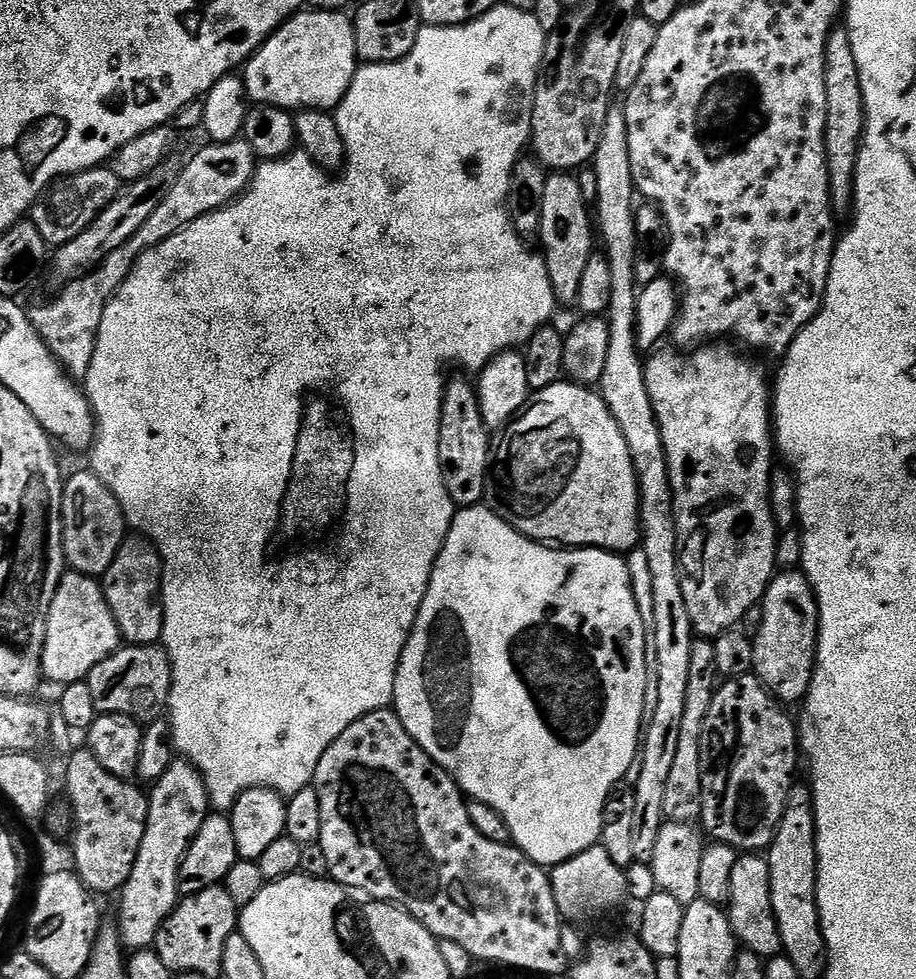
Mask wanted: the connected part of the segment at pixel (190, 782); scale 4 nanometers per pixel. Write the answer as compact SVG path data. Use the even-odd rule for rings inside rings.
M183 758L173 762L166 770L166 774L162 774L162 778L155 781L151 788L152 792L150 791L148 796L146 834L142 834L142 846L138 846L138 858L134 858L134 870L130 870L130 878L124 883L118 896L120 899L118 931L123 947L128 950L148 950L155 945L160 927L166 923L169 914L175 910L181 899L180 867L184 856L190 850L198 830L202 830L202 822L210 814L208 791L200 776L200 771Z

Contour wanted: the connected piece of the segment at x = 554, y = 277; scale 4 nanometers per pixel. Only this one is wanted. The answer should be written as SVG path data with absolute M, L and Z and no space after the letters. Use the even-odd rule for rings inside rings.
M567 172L549 175L546 190L542 194L542 210L538 214L541 244L539 247L546 262L546 270L550 274L550 286L554 286L554 294L561 305L571 305L575 301L578 282L582 282L586 262L590 262L594 254L594 216L590 205L582 200L576 179L575 175Z

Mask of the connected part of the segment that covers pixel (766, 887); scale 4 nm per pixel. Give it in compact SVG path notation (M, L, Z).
M737 855L730 870L730 896L726 911L728 921L732 924L732 933L747 951L761 958L781 955L778 922L770 902L770 866L763 855Z

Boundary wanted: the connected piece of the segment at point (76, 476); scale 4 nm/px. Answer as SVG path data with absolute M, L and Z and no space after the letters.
M76 472L65 479L62 494L62 526L67 567L84 576L104 577L106 570L110 570L110 562L114 562L126 539L126 521L118 498L114 498L110 486L106 486L106 482L102 482L102 478L98 478L95 472Z

